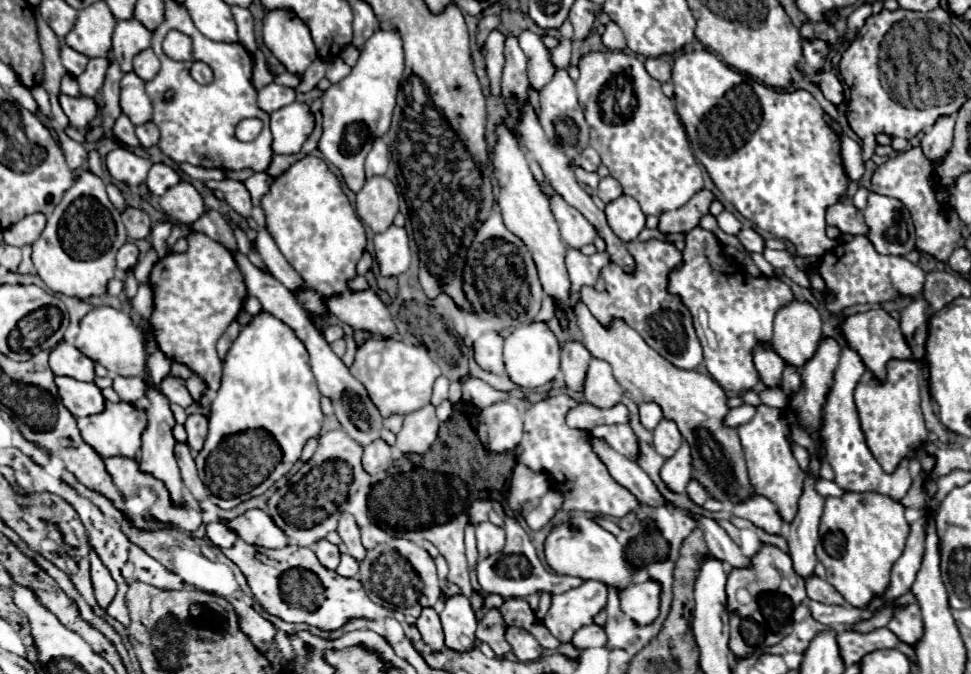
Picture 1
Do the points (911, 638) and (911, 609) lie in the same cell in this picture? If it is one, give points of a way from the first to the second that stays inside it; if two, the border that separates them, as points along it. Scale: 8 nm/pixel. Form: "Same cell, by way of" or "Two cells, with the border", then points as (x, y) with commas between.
Same cell, by way of (906, 623)

